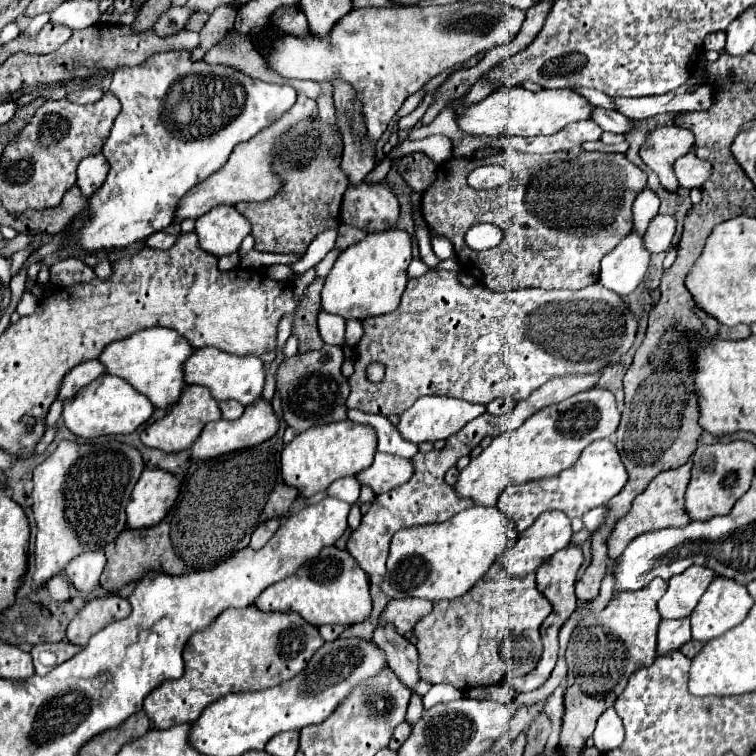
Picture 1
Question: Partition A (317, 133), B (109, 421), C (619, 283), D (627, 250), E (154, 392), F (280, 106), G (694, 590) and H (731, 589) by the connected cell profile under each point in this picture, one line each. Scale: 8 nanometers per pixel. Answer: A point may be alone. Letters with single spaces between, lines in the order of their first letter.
A
B
C D
E
F
G
H

